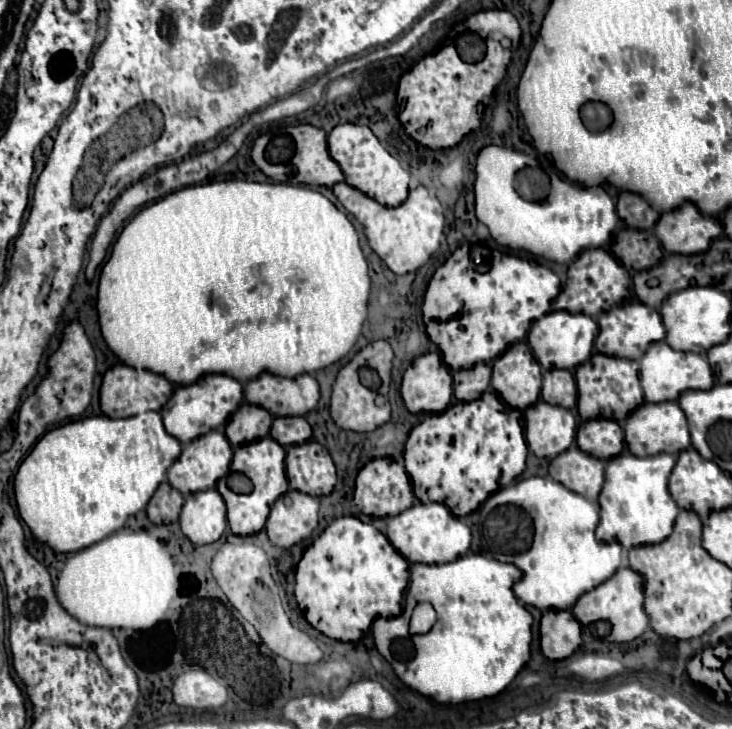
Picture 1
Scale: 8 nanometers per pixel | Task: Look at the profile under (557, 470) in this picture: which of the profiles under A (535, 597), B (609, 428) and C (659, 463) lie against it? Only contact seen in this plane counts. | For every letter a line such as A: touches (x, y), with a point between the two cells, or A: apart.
A: touches (574, 491)
B: touches (589, 454)
C: touches (603, 483)

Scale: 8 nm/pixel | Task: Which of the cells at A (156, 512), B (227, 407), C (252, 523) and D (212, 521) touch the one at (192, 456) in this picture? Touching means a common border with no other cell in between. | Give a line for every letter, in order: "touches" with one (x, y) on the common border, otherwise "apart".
A: touches (174, 487)
B: touches (203, 434)
C: touches (231, 460)
D: touches (196, 491)

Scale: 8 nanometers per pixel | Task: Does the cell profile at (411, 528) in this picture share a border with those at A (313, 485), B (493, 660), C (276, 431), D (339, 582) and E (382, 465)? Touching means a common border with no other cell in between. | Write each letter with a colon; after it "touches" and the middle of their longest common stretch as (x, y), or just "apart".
A: apart
B: touches (459, 556)
C: apart
D: touches (396, 548)
E: touches (398, 513)

